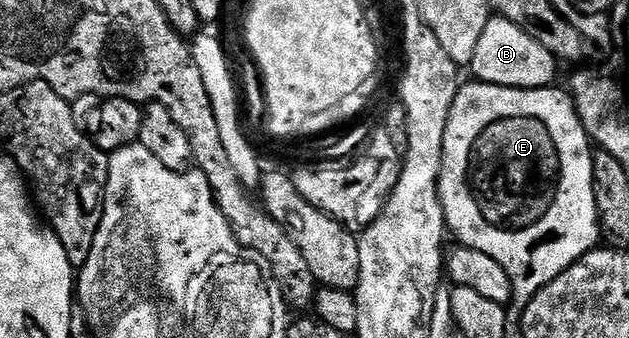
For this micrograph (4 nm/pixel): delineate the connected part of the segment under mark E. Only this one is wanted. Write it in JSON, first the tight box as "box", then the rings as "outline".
{"box":[439,81,603,313],"outline":[[[469,81],[469,84],[458,86],[457,96],[451,105],[451,113],[447,117],[447,129],[443,133],[443,161],[439,177],[439,197],[443,205],[446,228],[457,238],[456,242],[463,247],[479,249],[479,253],[487,253],[487,257],[495,257],[499,265],[503,265],[503,273],[511,281],[513,298],[511,307],[517,313],[525,310],[526,305],[536,297],[539,289],[543,289],[559,273],[563,273],[575,261],[579,261],[589,251],[602,242],[603,232],[601,220],[597,218],[597,202],[595,201],[595,185],[593,184],[593,152],[591,140],[581,124],[577,107],[573,104],[573,96],[568,90],[557,88],[557,85],[547,87],[500,87],[494,83]]]}

